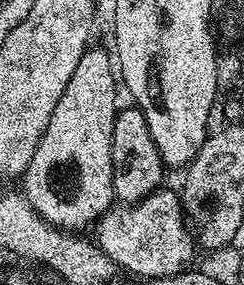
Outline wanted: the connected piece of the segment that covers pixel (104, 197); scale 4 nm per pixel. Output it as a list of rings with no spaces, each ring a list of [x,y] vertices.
[[[89,49],[78,61],[78,69],[74,69],[74,77],[70,77],[66,89],[62,89],[58,105],[54,105],[54,113],[42,133],[42,141],[38,141],[38,149],[34,149],[34,157],[22,176],[23,195],[51,227],[59,227],[67,233],[84,233],[88,226],[89,230],[114,206],[116,194],[112,184],[112,133],[118,110],[116,87],[118,91],[113,56],[109,52],[107,55],[104,51]]]

